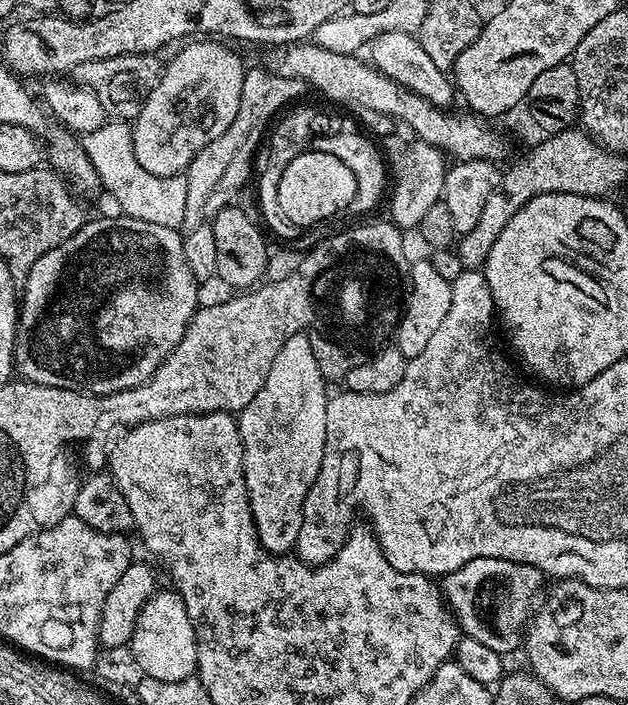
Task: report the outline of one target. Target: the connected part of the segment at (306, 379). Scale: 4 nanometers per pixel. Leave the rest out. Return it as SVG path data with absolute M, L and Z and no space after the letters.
M299 334L289 338L278 351L265 384L258 390L253 401L239 413L248 501L252 506L256 537L269 554L291 553L296 546L298 530L302 530L302 510L306 494L310 494L318 478L326 446L326 406L330 399L327 387L329 385L322 370L318 370L318 358L314 358L314 350L307 335Z

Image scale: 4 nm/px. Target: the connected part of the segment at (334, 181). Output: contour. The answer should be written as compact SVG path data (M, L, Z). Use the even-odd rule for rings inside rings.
M305 150L292 158L290 166L282 170L282 182L278 182L278 203L282 206L282 214L290 218L292 224L307 226L316 224L319 220L328 220L335 212L347 209L356 193L354 174L334 154L322 154L315 150Z

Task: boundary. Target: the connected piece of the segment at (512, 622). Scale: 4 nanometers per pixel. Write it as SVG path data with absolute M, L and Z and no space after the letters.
M474 558L443 577L438 587L453 621L467 635L486 642L495 652L509 654L521 647L534 605L545 591L546 577L534 566L502 558Z

